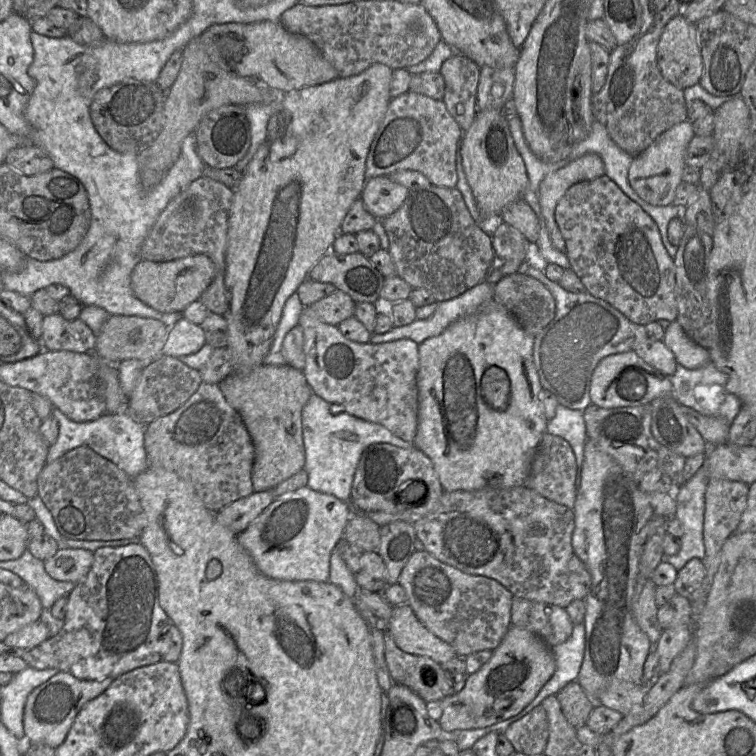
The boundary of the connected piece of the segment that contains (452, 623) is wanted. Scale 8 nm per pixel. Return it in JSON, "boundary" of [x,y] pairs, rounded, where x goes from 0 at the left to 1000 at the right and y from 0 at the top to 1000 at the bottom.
{"boundary":[[[563,728],[548,729],[528,762],[528,774],[538,787],[538,799],[554,821],[575,841],[593,851],[607,869],[659,856],[676,828],[679,786],[659,769],[635,761],[623,761],[589,746]]]}

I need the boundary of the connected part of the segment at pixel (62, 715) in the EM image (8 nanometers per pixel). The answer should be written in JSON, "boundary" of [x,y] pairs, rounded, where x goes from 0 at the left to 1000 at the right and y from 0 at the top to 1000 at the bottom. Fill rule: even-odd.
{"boundary":[[[78,889],[46,910],[36,922],[30,944],[32,970],[38,983],[75,991],[85,981],[107,938],[142,913],[151,899],[106,899],[93,890]]]}

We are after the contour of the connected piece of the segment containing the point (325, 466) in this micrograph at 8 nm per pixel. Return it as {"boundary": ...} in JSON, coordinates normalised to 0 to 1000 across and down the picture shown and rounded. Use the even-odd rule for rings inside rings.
{"boundary":[[[413,519],[399,542],[399,579],[403,593],[402,620],[407,628],[406,644],[447,660],[464,664],[468,627],[480,597],[496,586],[513,586],[532,594],[548,591],[522,577],[504,561],[468,552],[448,536],[439,536]]]}

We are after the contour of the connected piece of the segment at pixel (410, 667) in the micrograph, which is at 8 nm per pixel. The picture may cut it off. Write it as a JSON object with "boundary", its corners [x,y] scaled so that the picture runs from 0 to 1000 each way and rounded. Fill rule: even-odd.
{"boundary":[[[511,833],[508,840],[508,866],[516,894],[521,903],[542,910],[563,930],[583,927],[586,923],[607,915],[618,894],[603,894],[583,884],[582,878],[567,869],[552,868],[532,861]]]}

